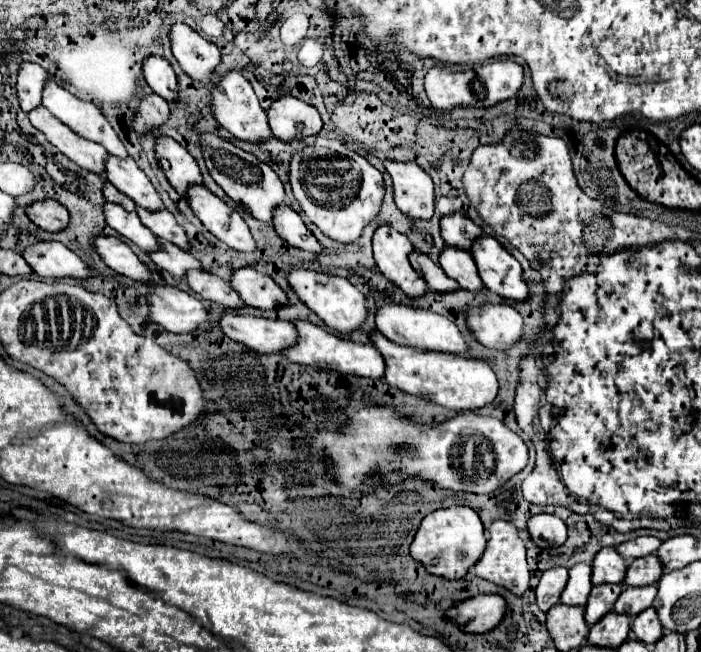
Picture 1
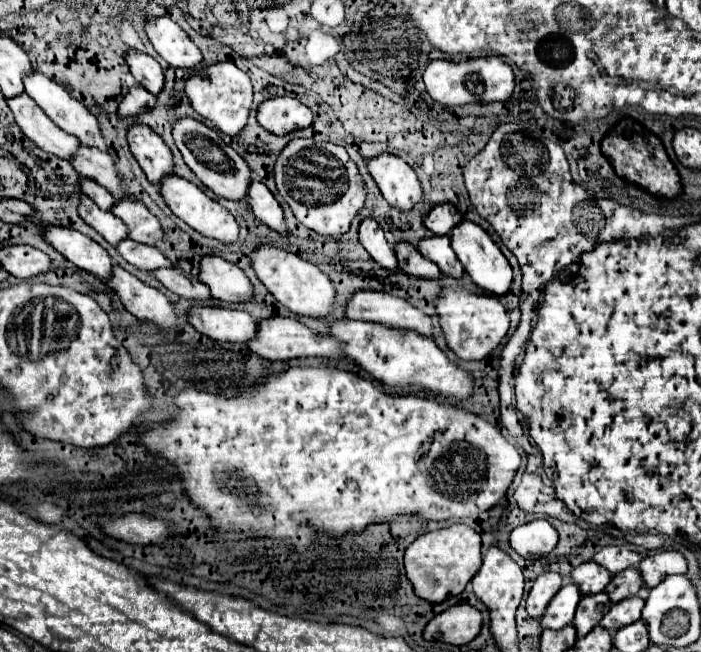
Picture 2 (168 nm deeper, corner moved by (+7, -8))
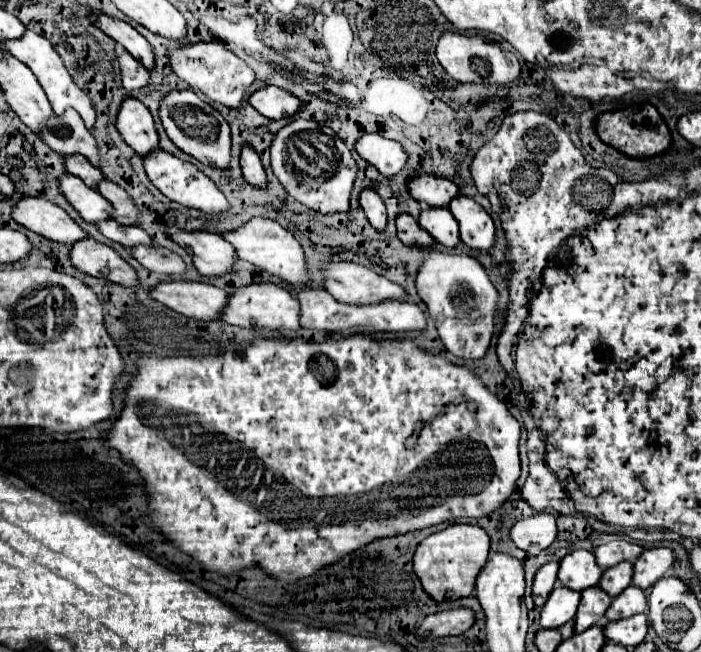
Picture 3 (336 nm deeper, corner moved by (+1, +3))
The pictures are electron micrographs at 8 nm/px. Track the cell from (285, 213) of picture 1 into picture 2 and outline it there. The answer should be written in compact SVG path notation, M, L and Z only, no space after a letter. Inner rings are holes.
M251 181L245 201L249 203L251 211L255 213L255 217L257 217L259 221L263 221L267 227L271 227L271 229L275 229L275 231L279 231L279 233L285 233L283 211L281 211L281 207L279 207L279 203L275 201L273 193L271 193L263 183Z

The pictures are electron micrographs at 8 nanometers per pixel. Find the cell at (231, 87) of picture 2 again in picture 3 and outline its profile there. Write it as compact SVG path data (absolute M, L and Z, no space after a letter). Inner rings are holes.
M219 42L187 44L173 50L169 56L171 56L171 68L179 78L183 78L193 90L203 92L209 100L219 102L227 108L239 108L247 88L255 82L255 72L247 66L247 62L243 62L239 56L235 56Z

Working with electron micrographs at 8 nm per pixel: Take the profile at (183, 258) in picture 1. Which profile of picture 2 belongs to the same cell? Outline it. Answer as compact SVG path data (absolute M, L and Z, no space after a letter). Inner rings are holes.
M123 239L115 245L115 249L127 263L139 269L145 269L145 271L153 271L159 267L171 267L171 261L157 247L151 247L151 245L133 243L131 239Z

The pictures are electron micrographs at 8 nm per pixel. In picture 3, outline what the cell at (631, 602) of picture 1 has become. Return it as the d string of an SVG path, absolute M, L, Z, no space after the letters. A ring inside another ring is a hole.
M631 584L619 596L613 598L609 610L605 612L605 618L607 618L607 622L613 622L613 620L621 620L621 618L629 618L629 616L641 614L645 610L647 610L645 592Z

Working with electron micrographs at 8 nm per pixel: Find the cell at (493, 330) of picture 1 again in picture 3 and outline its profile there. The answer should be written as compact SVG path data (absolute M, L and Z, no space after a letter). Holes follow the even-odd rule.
M431 252L417 274L417 292L427 304L431 318L445 348L461 358L483 358L493 332L495 332L495 308L497 288L485 274L483 266L467 254L439 254ZM465 298L463 304L457 304Z

